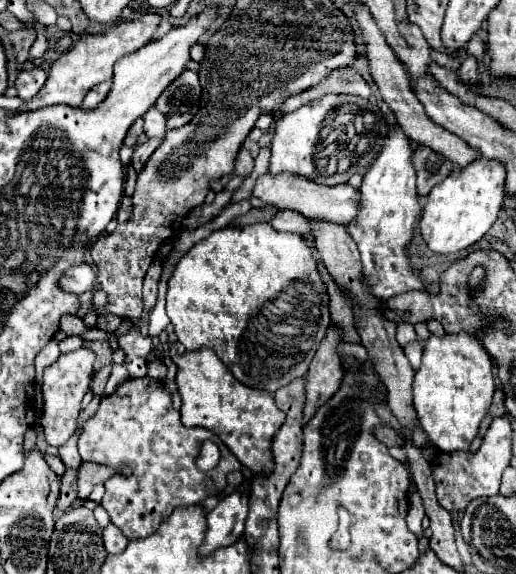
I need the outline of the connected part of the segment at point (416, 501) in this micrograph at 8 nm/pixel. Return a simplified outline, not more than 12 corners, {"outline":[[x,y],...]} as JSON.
{"outline":[[418,491],[411,494],[408,529],[422,539],[424,505]]}

